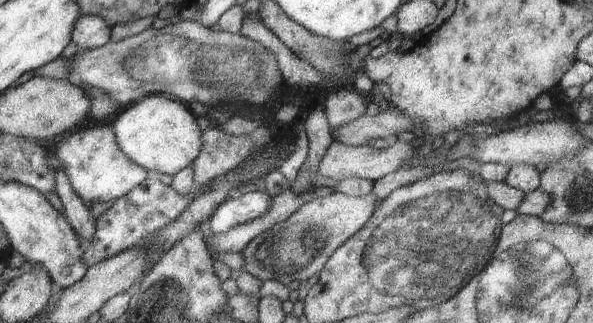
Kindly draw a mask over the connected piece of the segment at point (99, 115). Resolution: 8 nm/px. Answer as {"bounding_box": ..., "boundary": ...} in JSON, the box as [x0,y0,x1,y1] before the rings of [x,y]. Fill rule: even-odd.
{"bounding_box":[80,85,125,126],"boundary":[[[89,85],[80,86],[87,93],[91,101],[87,119],[81,126],[110,125],[125,107],[120,105],[108,92]]]}

